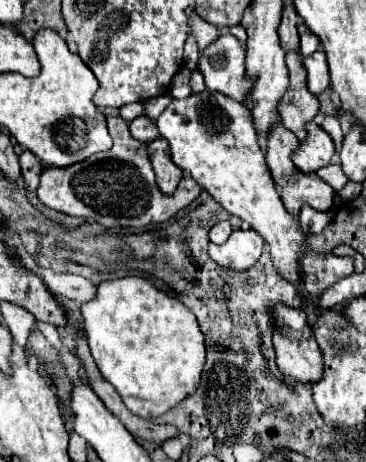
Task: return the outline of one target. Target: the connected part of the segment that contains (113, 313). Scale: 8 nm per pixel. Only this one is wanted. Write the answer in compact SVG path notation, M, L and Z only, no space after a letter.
M149 279L103 281L97 295L81 305L81 313L91 355L131 413L145 419L159 417L199 387L207 353L199 323L179 299L169 297Z

